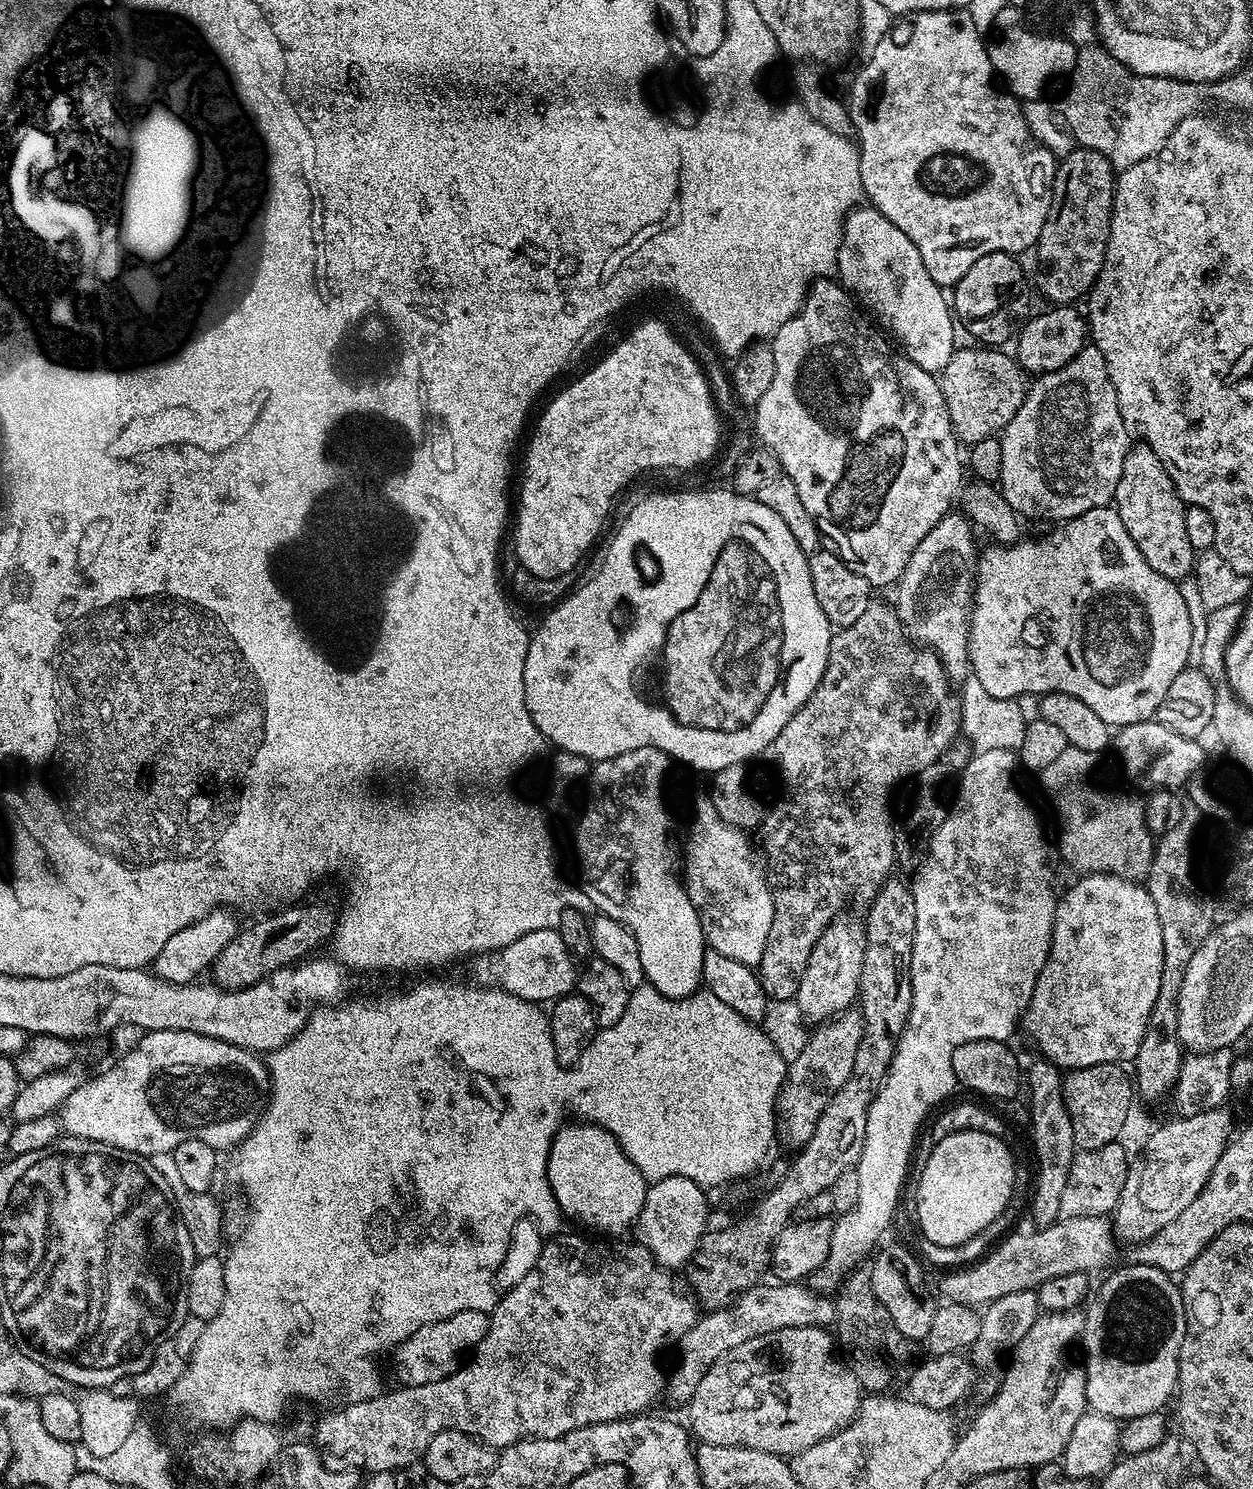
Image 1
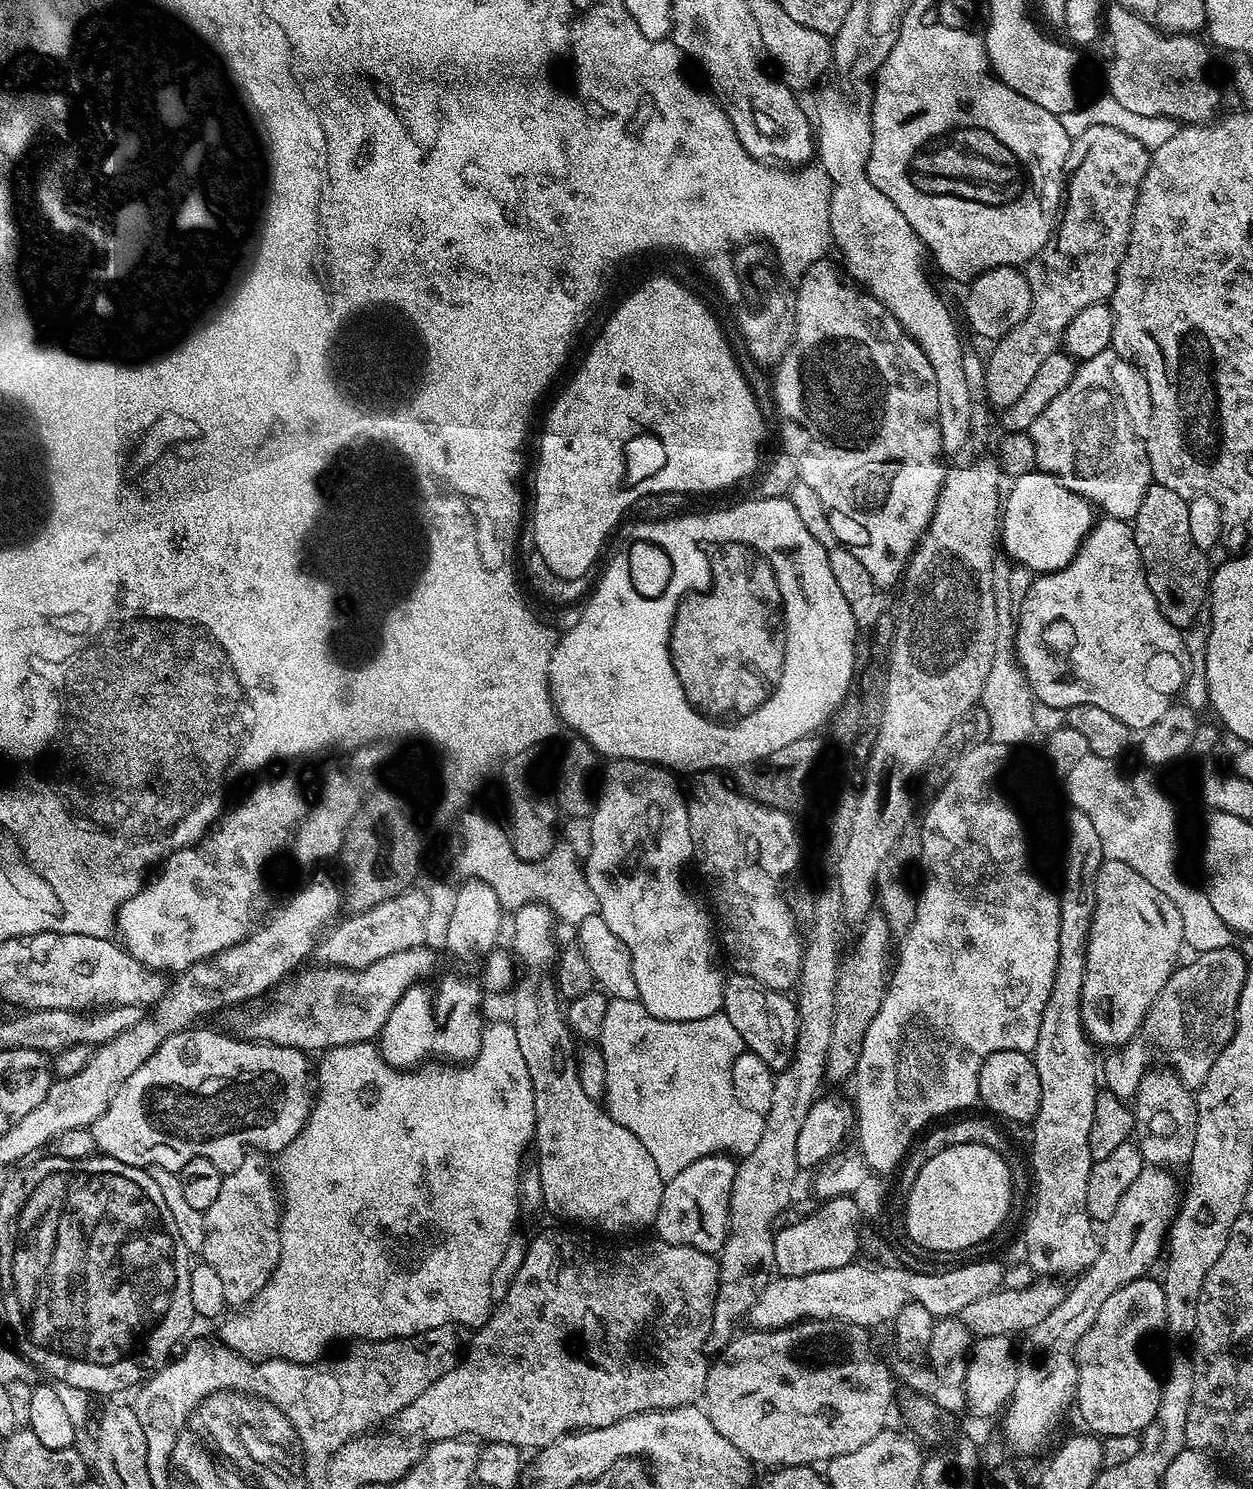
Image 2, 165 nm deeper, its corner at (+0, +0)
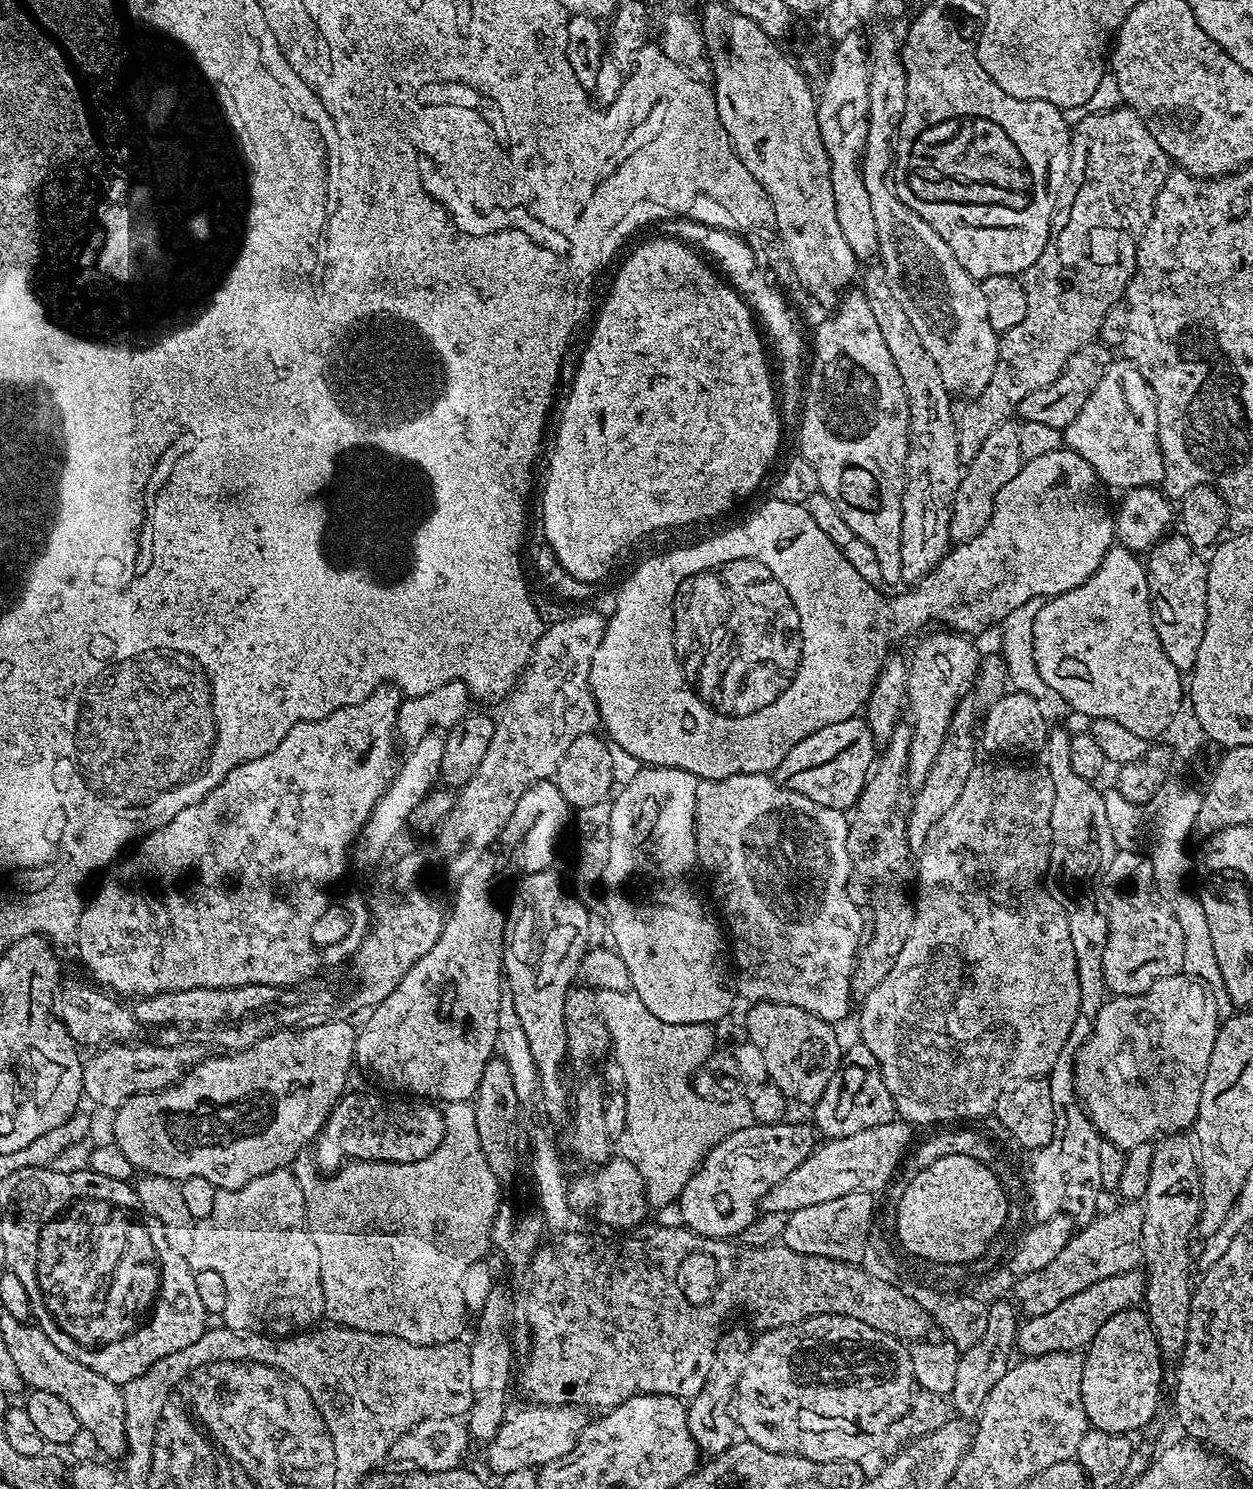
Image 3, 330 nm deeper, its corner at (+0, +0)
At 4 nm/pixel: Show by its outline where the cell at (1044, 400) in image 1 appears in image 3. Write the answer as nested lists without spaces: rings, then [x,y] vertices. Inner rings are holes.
[[[1109,363],[1098,386],[1090,398],[1086,398],[1086,406],[1082,406],[1082,411],[1084,416],[1088,416],[1088,420],[1084,420],[1084,432],[1088,432],[1088,424],[1092,424],[1092,432],[1104,432],[1104,436],[1108,436],[1108,444],[1128,444],[1128,448],[1080,448],[1078,454],[1086,458],[1097,477],[1112,488],[1150,488],[1163,481],[1164,459],[1160,444],[1156,441],[1155,423],[1151,419],[1140,420],[1139,414],[1132,412],[1132,404],[1124,393],[1127,380],[1120,365]]]

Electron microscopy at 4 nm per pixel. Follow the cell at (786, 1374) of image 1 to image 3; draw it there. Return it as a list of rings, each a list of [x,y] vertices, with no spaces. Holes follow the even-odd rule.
[[[811,1316],[797,1324],[761,1331],[759,1335],[753,1339],[750,1354],[746,1354],[746,1366],[743,1367],[742,1376],[736,1386],[734,1415],[743,1439],[762,1446],[762,1450],[810,1458],[814,1462],[838,1462],[839,1460],[860,1462],[863,1461],[863,1456],[870,1455],[872,1451],[875,1453],[879,1449],[883,1436],[898,1424],[911,1406],[914,1393],[912,1354],[909,1345],[897,1336],[882,1334],[882,1330],[874,1330],[874,1326],[866,1326],[866,1322],[858,1322],[858,1318],[845,1316]]]

